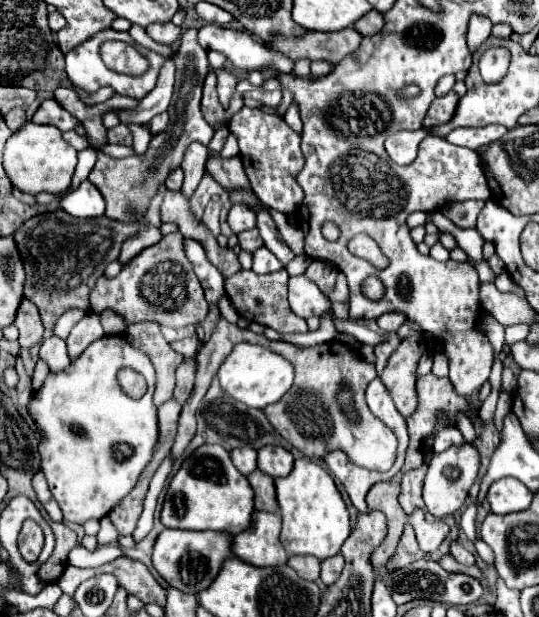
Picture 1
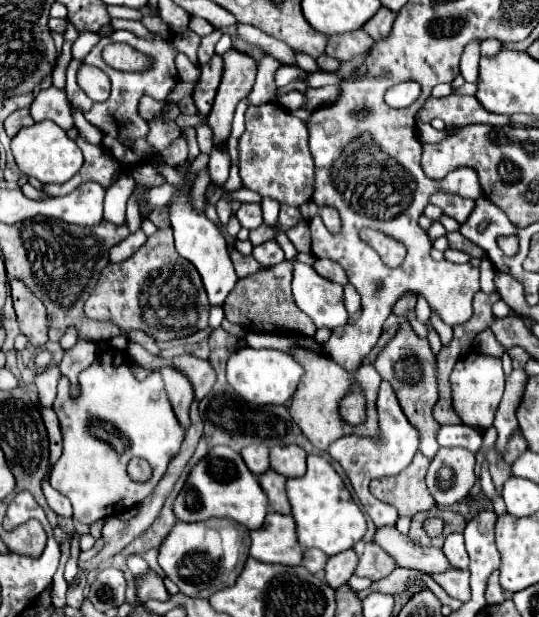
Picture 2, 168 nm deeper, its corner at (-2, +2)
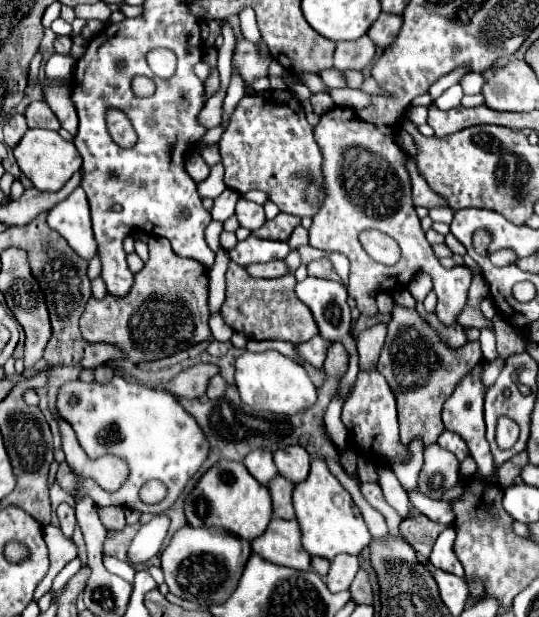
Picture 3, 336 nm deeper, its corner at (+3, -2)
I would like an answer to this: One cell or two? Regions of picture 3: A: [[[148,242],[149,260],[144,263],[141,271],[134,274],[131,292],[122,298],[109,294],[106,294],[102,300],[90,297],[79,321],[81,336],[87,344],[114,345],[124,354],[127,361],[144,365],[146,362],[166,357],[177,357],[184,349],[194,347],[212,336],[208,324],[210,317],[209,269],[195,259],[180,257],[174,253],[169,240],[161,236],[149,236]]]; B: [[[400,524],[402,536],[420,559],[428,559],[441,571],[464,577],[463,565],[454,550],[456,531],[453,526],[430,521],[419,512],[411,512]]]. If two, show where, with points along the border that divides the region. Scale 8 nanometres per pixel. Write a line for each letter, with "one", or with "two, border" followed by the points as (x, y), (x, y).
A: one
B: two, border (448, 526), (434, 540), (428, 558)

